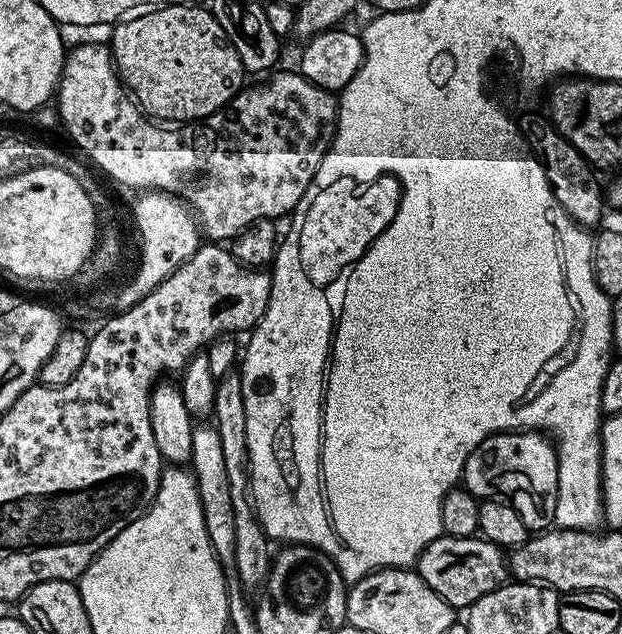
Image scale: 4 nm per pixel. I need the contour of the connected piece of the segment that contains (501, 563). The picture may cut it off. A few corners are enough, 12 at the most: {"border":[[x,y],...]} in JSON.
{"border":[[482,536],[433,540],[417,572],[451,606],[469,608],[509,578]]}

